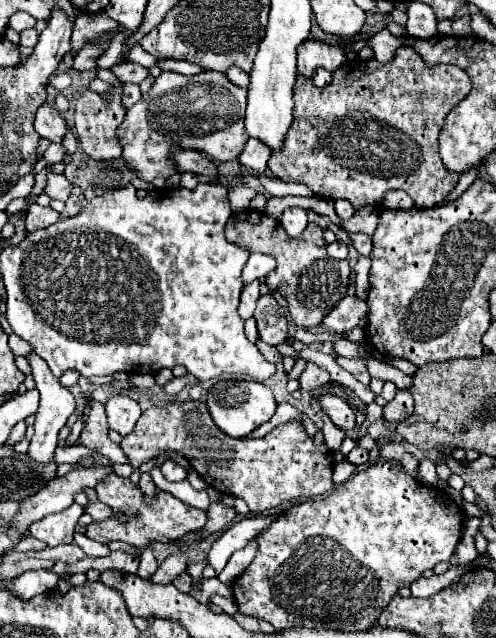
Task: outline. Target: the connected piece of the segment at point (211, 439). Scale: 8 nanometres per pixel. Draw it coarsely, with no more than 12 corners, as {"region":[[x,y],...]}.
{"region":[[205,402],[149,408],[121,440],[161,450],[251,512],[333,490],[333,452],[297,422],[221,432]]}

